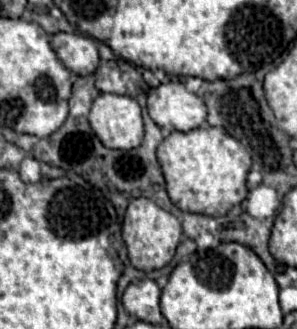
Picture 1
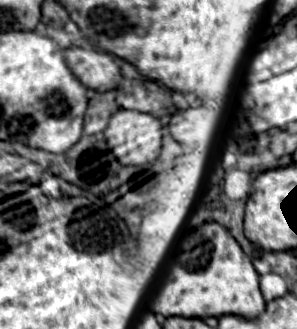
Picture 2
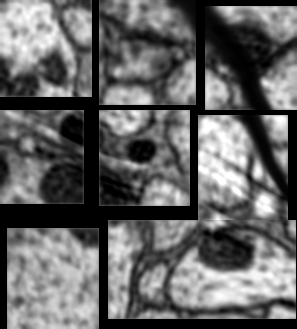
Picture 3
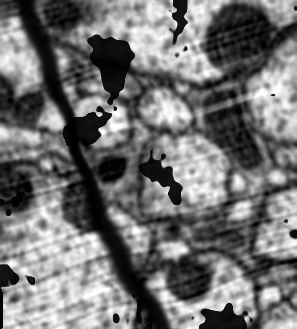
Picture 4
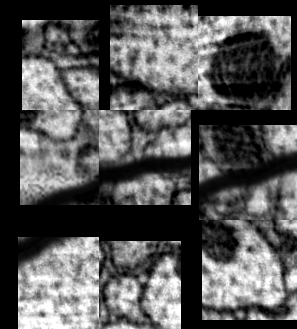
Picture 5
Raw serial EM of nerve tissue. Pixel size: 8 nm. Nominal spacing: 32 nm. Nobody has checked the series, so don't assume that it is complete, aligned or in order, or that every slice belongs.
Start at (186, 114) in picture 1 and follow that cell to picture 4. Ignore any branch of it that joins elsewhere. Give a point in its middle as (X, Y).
(162, 109)

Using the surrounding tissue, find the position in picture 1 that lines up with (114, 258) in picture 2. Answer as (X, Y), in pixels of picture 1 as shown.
(100, 242)

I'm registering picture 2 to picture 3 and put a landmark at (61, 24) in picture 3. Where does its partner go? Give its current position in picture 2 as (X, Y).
(63, 63)

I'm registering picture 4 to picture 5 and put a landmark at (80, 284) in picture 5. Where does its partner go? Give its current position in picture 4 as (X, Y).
(89, 286)

